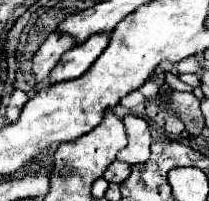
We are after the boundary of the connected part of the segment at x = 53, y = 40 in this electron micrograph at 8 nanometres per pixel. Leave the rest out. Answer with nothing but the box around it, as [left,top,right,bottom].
[32,32,76,82]

